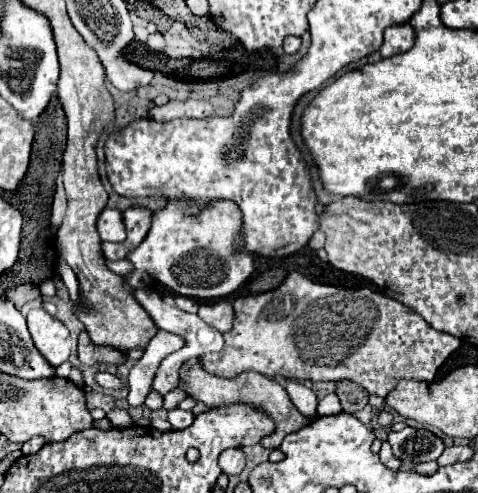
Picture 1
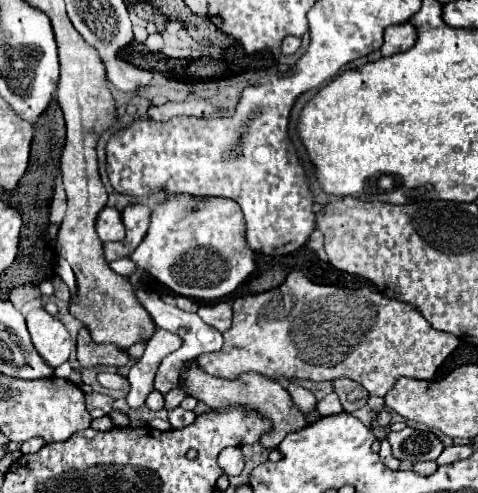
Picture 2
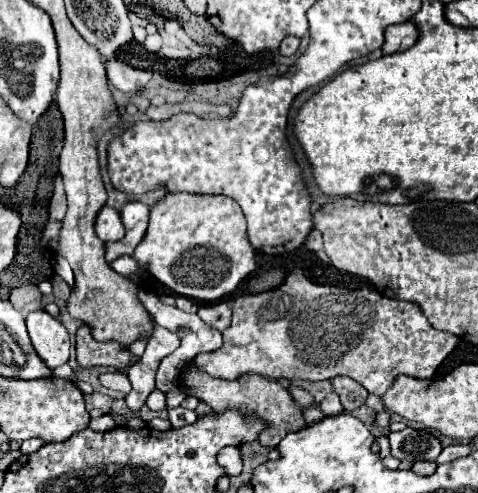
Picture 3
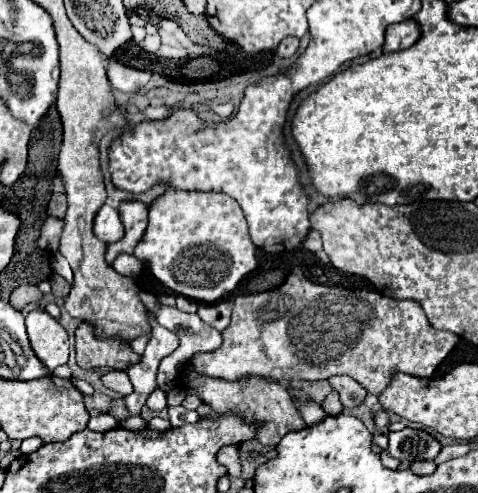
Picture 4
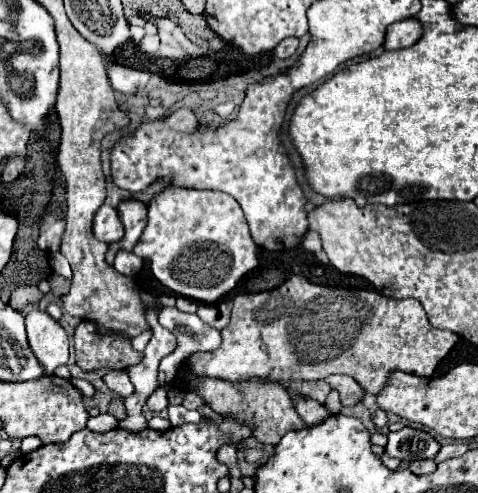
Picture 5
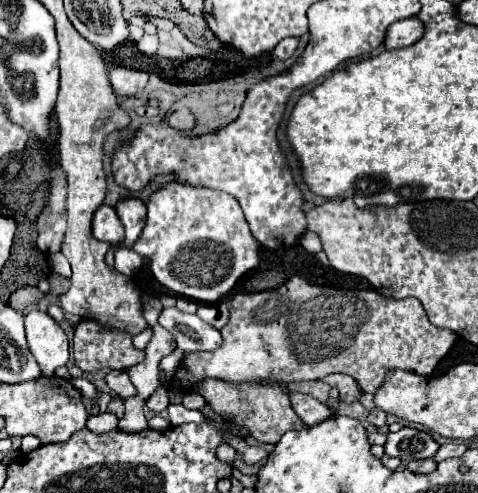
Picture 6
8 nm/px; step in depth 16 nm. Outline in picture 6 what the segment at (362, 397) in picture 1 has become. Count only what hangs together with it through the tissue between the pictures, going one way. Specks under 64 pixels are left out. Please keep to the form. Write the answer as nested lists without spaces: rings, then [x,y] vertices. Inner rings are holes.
[[[330,374],[328,378],[324,376],[322,380],[328,386],[336,386],[340,390],[340,398],[344,402],[356,402],[360,398],[360,394],[362,394],[362,390],[358,388],[358,384],[354,384],[354,380],[350,376],[346,376],[346,374]]]

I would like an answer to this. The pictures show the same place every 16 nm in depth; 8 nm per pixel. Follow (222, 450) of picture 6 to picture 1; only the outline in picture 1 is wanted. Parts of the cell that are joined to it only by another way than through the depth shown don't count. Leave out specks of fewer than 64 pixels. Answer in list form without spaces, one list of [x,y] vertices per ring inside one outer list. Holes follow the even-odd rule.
[[[226,448],[220,454],[218,464],[220,464],[223,473],[228,476],[239,475],[244,470],[244,454],[240,448]]]

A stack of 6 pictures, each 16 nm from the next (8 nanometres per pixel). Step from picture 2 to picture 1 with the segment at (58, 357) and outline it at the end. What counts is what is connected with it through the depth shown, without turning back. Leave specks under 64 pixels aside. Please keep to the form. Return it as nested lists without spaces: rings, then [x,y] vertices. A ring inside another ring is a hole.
[[[34,308],[26,316],[28,330],[38,352],[48,360],[50,366],[60,366],[70,356],[70,334],[68,328],[50,316],[44,308]]]

